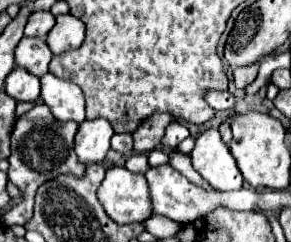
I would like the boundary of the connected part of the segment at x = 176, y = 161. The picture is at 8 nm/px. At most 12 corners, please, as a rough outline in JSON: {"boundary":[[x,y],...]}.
{"boundary":[[171,153],[170,165],[196,186],[214,190],[193,168],[189,156]]}

